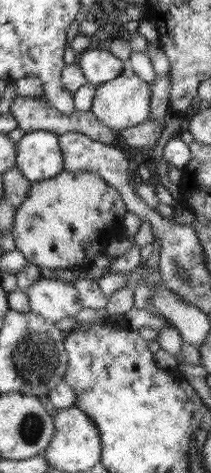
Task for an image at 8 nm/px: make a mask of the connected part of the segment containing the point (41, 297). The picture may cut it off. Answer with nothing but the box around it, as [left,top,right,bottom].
[26,278,84,324]

